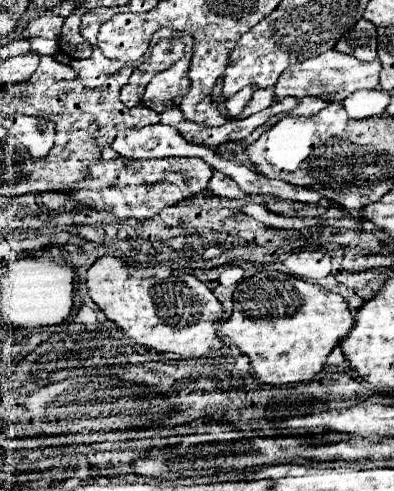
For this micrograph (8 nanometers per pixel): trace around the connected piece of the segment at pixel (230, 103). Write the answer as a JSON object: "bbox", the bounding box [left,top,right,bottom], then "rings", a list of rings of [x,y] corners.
{"bbox":[226,87,254,117],"rings":[[[244,87],[244,89],[240,89],[236,95],[232,95],[232,97],[228,97],[226,99],[226,107],[228,107],[228,115],[230,117],[236,117],[246,105],[248,105],[248,101],[252,99],[252,93],[254,93],[254,87]]]}

